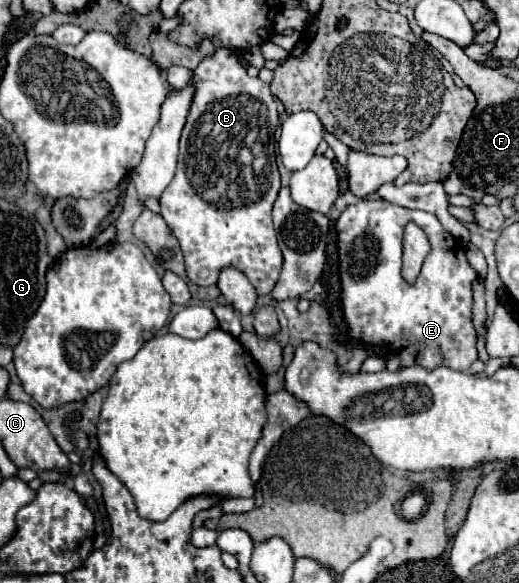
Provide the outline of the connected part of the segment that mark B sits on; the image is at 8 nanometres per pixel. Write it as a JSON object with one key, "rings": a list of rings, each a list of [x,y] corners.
{"rings":[[[217,47],[213,55],[205,57],[193,71],[193,79],[197,91],[181,135],[177,173],[159,197],[161,217],[177,237],[185,255],[187,277],[195,285],[215,285],[219,271],[231,265],[247,275],[259,295],[269,295],[283,267],[283,255],[271,221],[271,207],[281,187],[275,163],[275,131],[279,127],[275,97],[267,83],[247,75],[235,51],[227,47]]]}

